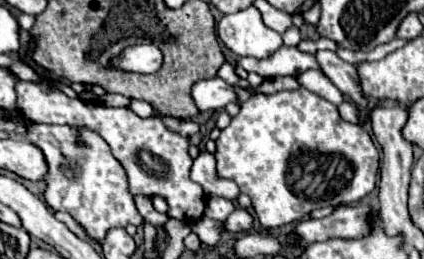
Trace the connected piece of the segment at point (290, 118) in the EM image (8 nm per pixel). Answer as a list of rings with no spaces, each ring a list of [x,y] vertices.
[[[305,88],[251,96],[243,102],[239,114],[231,118],[231,124],[221,130],[215,144],[217,176],[233,180],[239,190],[251,198],[253,210],[263,228],[285,226],[315,208],[359,202],[375,188],[379,170],[379,152],[369,132],[359,124],[345,122],[335,104]]]

